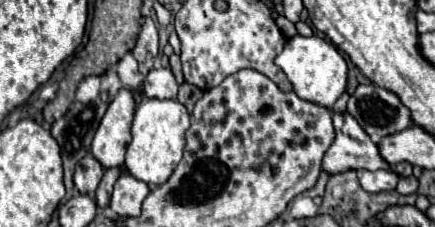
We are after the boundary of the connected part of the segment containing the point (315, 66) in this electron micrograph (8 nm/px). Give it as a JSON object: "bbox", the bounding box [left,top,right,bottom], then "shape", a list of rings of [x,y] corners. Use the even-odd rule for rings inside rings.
{"bbox":[275,35,347,107],"shape":[[[295,35],[287,41],[285,49],[275,57],[275,63],[283,69],[287,79],[293,83],[295,93],[301,99],[321,103],[323,107],[331,107],[345,91],[347,85],[347,61],[337,51],[337,47],[321,37],[303,37]]]}

